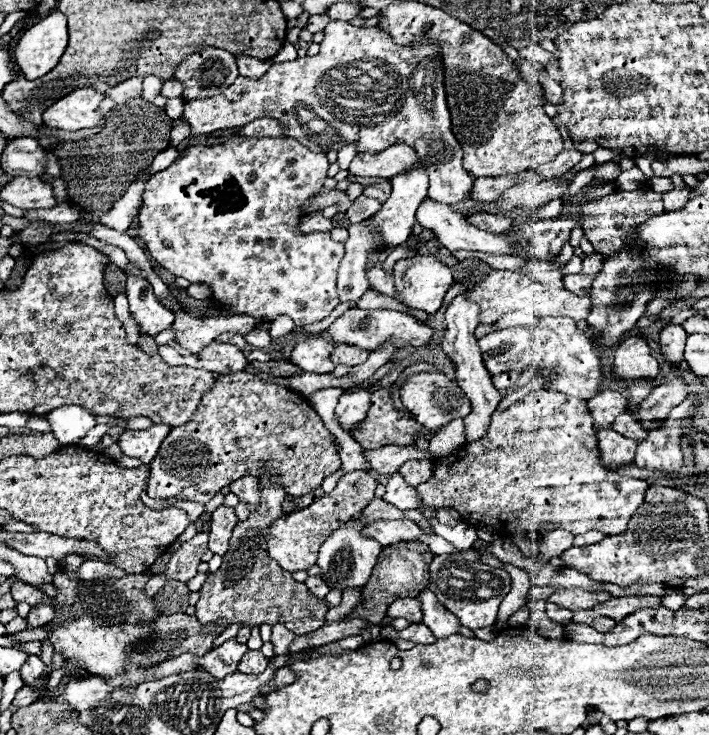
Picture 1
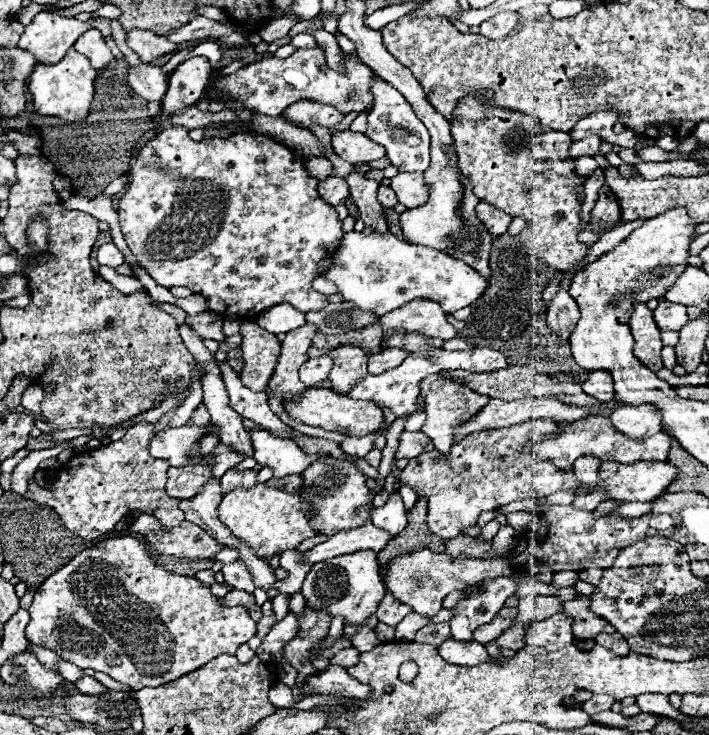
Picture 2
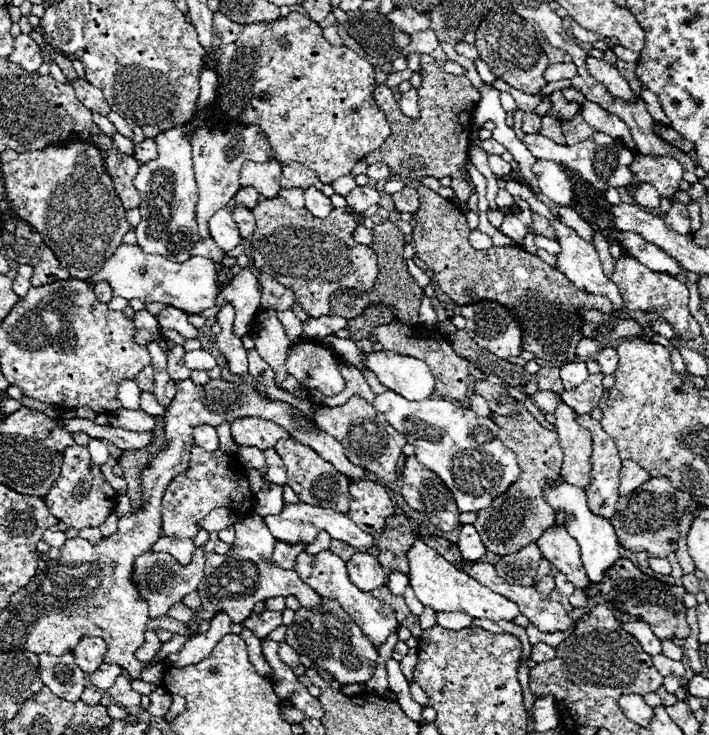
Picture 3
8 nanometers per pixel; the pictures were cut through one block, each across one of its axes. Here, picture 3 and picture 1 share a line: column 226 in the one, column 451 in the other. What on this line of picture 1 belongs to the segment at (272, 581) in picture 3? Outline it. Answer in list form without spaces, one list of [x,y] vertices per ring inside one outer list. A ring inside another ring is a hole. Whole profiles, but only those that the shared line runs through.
[[[460,554],[434,556],[428,574],[430,574],[428,588],[436,594],[438,602],[458,618],[460,626],[466,626],[470,630],[492,626],[496,622],[496,612],[500,602],[512,588],[512,582],[506,570],[492,568],[488,564],[466,562],[464,558],[460,558]]]

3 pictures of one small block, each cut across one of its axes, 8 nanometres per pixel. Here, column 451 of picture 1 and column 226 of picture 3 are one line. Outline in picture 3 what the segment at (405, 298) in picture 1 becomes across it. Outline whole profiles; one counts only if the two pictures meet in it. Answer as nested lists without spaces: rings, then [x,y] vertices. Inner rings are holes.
[[[122,244],[104,264],[104,268],[88,282],[96,284],[100,280],[106,280],[112,286],[114,296],[124,300],[136,298],[142,302],[162,302],[190,314],[200,314],[216,304],[218,294],[222,292],[218,284],[228,286],[232,278],[224,266],[218,270],[212,258],[190,256],[186,262],[172,262],[158,254],[146,254],[138,244]]]

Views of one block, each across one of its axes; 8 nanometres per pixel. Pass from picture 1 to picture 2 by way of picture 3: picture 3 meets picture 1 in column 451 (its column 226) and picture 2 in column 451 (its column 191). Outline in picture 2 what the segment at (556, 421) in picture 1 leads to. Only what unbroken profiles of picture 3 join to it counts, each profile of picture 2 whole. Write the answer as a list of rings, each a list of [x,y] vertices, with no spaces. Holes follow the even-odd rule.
[[[534,418],[524,424],[510,428],[492,428],[486,432],[472,432],[464,440],[452,446],[450,460],[440,458],[438,450],[424,452],[418,458],[412,458],[408,466],[400,472],[400,484],[414,486],[418,496],[428,500],[428,526],[434,534],[444,540],[460,536],[464,528],[474,526],[482,512],[498,510],[504,504],[548,496],[558,490],[576,492],[578,484],[574,480],[572,468],[560,470],[540,456],[524,454],[520,448],[526,442],[552,438],[558,434],[558,426],[552,420]]]

